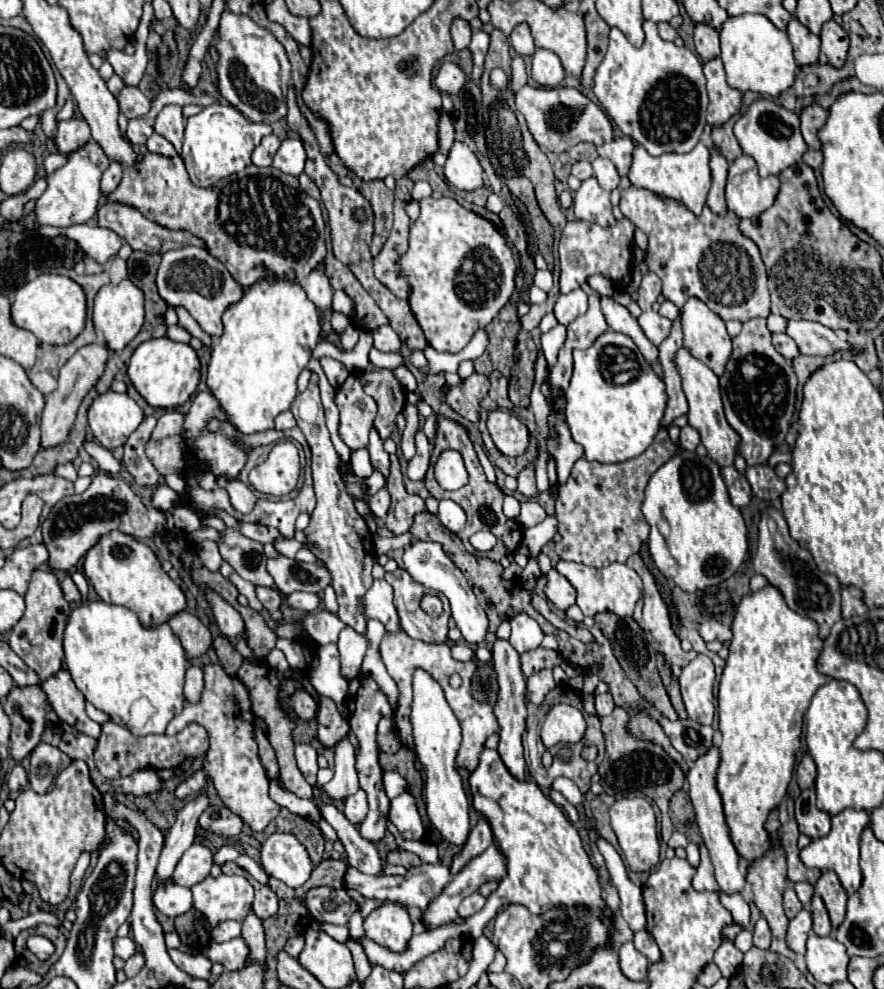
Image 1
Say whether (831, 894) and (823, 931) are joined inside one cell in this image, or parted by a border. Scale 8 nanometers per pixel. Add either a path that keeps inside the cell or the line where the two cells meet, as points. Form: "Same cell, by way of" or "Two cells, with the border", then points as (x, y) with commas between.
Two cells, with the border (815, 894), (824, 901), (830, 921), (832, 921), (832, 925), (835, 928)

